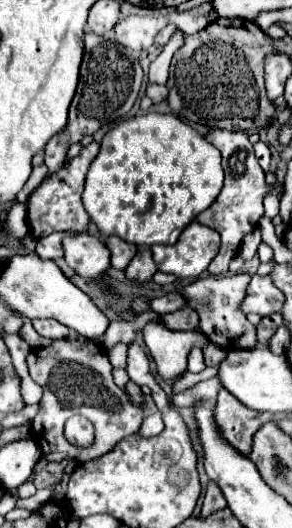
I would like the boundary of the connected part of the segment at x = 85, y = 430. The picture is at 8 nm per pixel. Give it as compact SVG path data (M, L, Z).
M73 416L65 423L65 437L73 445L87 447L93 441L93 425L81 416Z

